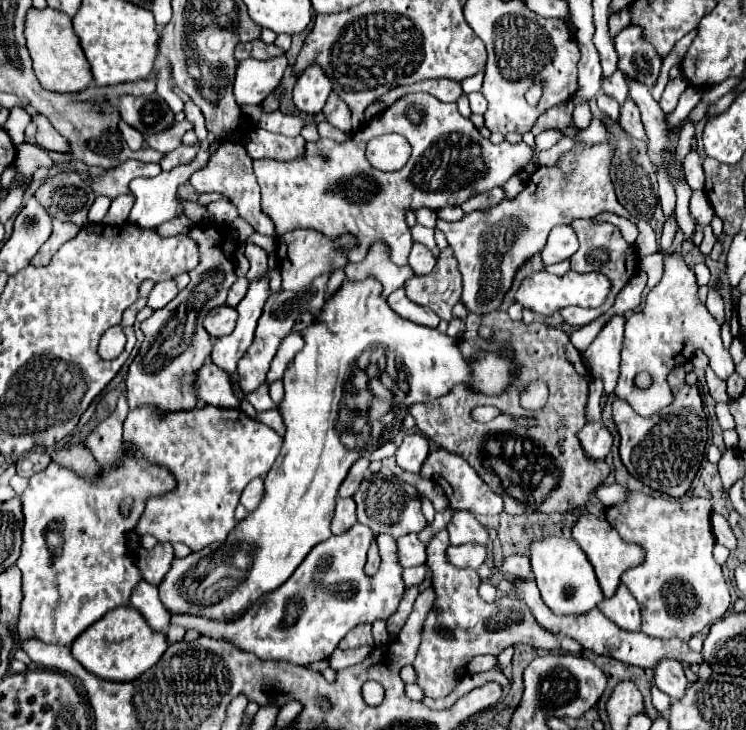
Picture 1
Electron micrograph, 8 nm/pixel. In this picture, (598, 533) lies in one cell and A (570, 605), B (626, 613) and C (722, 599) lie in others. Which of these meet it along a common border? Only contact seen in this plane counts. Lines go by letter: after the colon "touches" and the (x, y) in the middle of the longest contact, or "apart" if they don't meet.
A: touches (590, 564)
B: touches (614, 592)
C: touches (626, 542)

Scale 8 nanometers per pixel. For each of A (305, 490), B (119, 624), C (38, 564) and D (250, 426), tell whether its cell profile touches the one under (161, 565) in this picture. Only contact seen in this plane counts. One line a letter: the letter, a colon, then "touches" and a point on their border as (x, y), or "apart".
A: touches (165, 572)
B: apart
C: touches (136, 565)
D: touches (164, 543)

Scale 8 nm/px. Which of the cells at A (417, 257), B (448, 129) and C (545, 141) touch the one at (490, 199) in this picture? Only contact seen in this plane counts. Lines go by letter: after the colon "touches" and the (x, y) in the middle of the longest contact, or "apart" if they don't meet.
A: apart
B: touches (481, 193)
C: apart

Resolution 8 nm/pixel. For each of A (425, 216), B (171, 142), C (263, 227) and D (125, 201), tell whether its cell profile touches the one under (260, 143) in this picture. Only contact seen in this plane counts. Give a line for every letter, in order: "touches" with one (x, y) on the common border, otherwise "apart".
A: apart
B: apart
C: touches (247, 152)
D: apart

